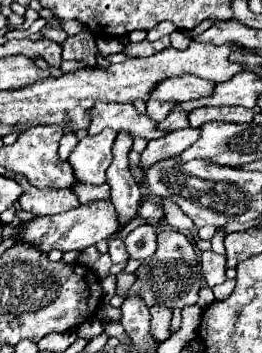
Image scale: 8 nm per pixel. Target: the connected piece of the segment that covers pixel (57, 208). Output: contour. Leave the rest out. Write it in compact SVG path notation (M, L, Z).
M18 177L18 185L22 187L20 207L32 215L54 215L80 205L72 189L38 189L24 177Z

